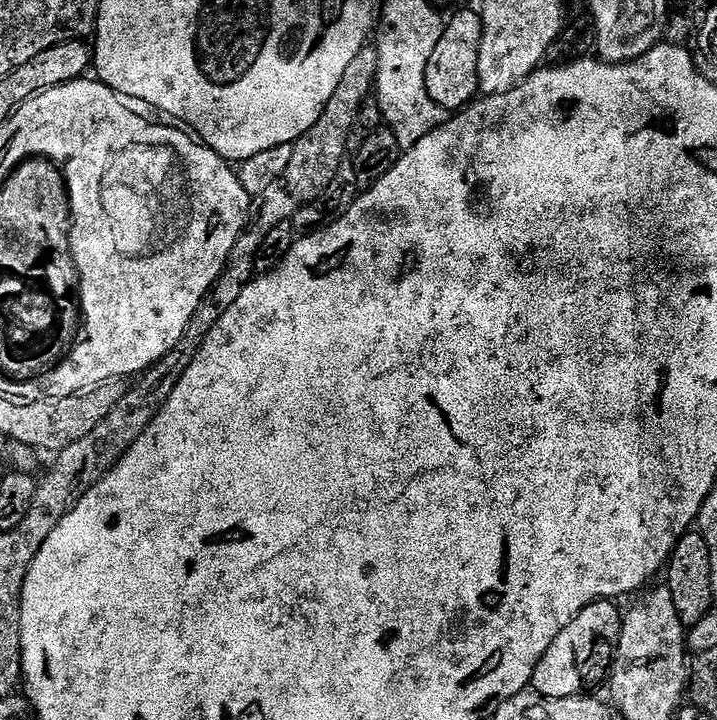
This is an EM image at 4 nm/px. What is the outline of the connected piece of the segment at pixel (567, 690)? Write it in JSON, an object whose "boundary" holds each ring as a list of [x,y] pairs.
{"boundary":[[[595,600],[575,616],[570,626],[560,631],[534,670],[531,691],[544,698],[570,698],[609,679],[622,623],[622,612],[614,605],[612,600]]]}

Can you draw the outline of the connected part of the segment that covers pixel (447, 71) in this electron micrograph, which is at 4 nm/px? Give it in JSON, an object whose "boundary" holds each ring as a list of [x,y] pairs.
{"boundary":[[[460,8],[452,17],[447,17],[442,38],[438,38],[438,46],[434,46],[434,54],[430,54],[426,66],[428,93],[439,108],[460,110],[472,103],[477,95],[476,63],[483,39],[484,21],[477,9],[475,12],[472,8]]]}

